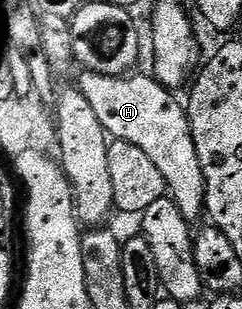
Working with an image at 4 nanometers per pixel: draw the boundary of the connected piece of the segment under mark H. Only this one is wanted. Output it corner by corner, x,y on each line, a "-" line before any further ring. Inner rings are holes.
91,72
81,73
80,82
78,82
78,88
82,92
82,96
86,96
86,100
90,103
90,108
94,108
94,112
98,116
98,121
102,123
102,128
107,130
109,135
117,142
125,142
126,144
134,144
137,148
142,148
142,152
146,152
146,156
150,156
150,161
158,167
158,172
162,172
162,180
164,181
167,193
176,202
177,208
182,212
182,216
189,224
196,224
199,220
200,214
202,218
202,211
205,209
204,205
204,173
202,172
202,164
198,160
198,148
194,144
194,136
192,135
192,129
190,128
190,120
188,119
188,112
183,101
180,102
175,98
173,91
169,87
163,86
161,82
154,76
148,78
141,72
132,72
127,76
121,76
115,78
114,76
102,76
101,74
93,74

